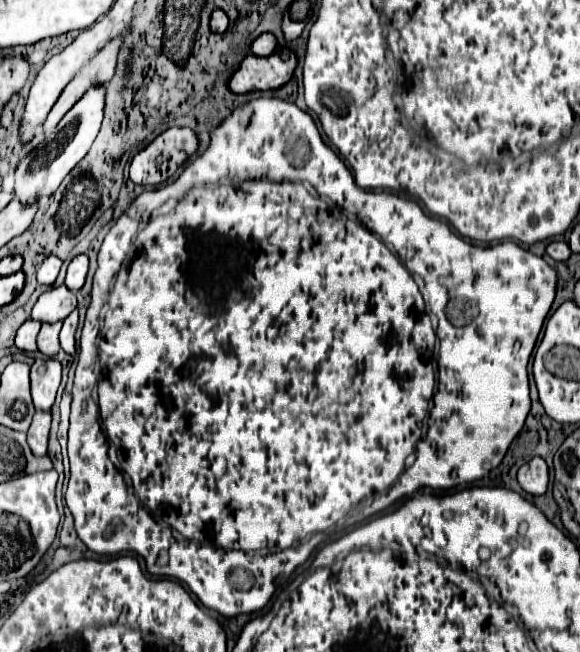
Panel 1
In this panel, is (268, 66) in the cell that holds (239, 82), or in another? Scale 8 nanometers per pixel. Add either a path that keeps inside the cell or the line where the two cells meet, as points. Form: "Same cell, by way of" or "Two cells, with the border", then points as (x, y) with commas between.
Same cell, by way of (252, 73)

